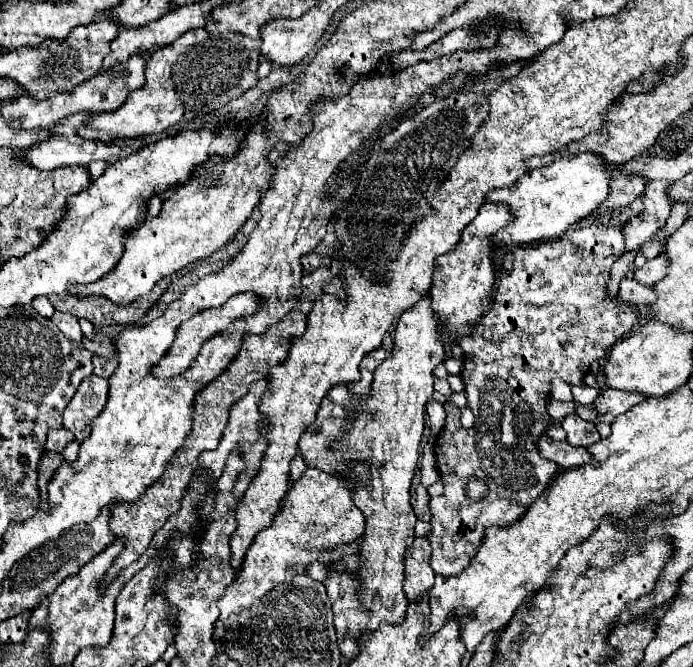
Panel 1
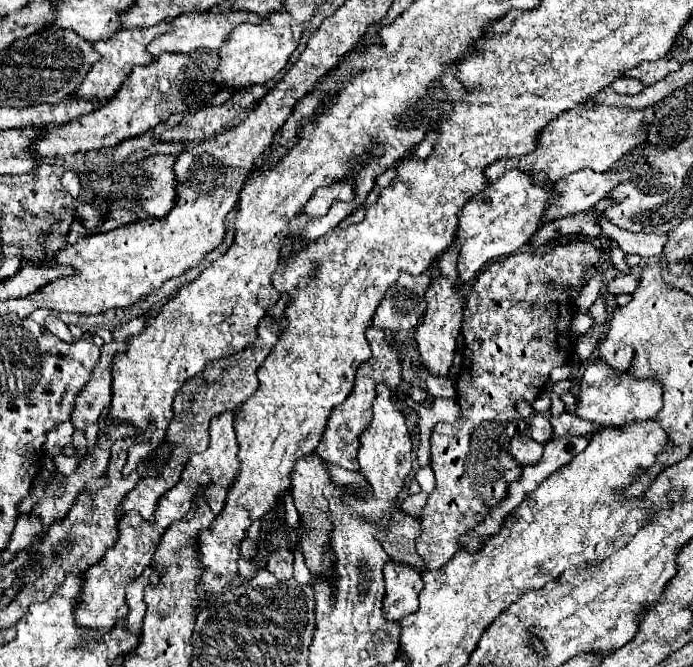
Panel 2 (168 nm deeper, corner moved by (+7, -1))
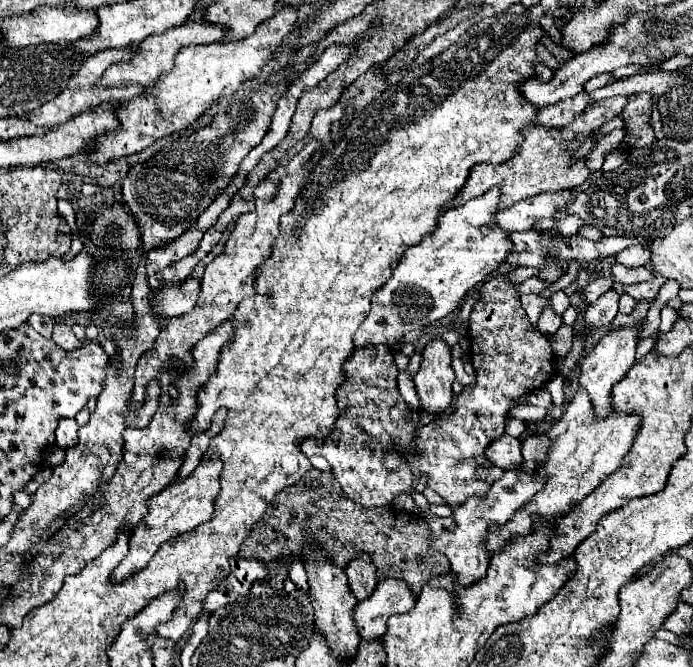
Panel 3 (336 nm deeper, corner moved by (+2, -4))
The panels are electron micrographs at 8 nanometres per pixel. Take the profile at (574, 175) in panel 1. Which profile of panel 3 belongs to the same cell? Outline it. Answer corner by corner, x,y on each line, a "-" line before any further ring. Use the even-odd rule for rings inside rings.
498,188
468,200
464,206
450,208
438,218
438,230
424,236
422,244
410,248
398,260
390,280
372,296
372,310
354,334
354,346
398,342
406,332
424,328
430,322
456,312
468,290
490,276
508,256
512,242
492,220
498,206

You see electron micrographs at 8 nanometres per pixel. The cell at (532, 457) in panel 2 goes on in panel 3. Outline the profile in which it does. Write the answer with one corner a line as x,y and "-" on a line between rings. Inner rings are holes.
502,434
500,440
494,440
490,448
486,448
486,458
494,462
494,466
506,470
506,468
516,468
522,464
522,454
520,454
520,440
512,438
508,434

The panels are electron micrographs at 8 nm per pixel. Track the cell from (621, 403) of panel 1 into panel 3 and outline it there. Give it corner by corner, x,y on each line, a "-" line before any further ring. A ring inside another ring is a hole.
536,434
528,436
526,440
522,440
522,458
524,458
524,464
518,466
518,468
524,470
524,472
534,472
536,464
546,458
548,448
550,448
550,440
546,436
536,436

